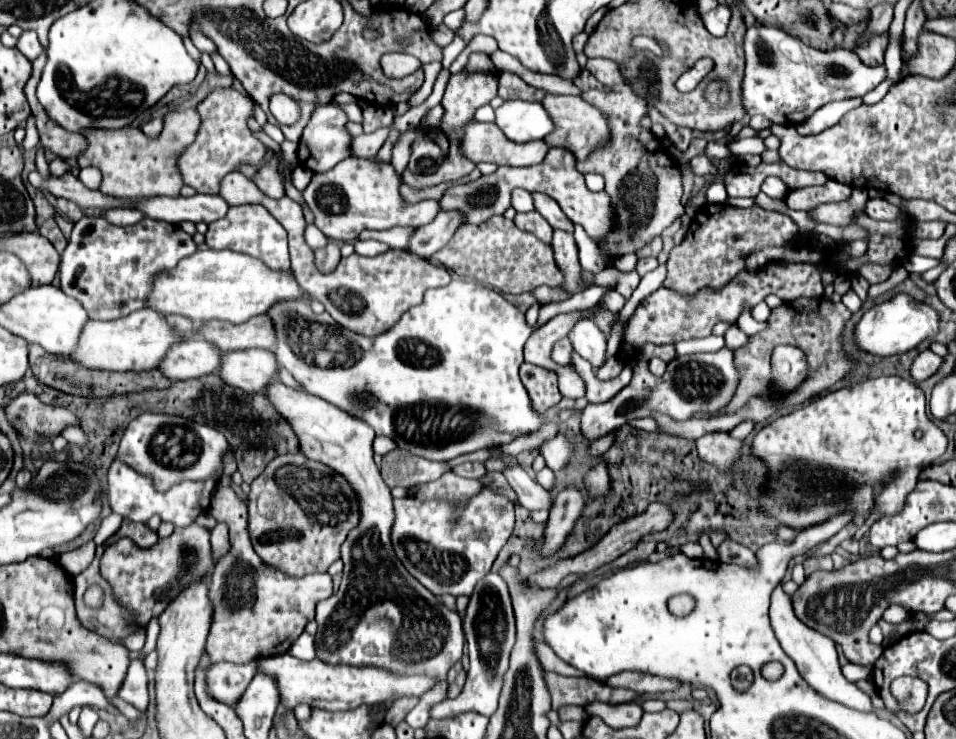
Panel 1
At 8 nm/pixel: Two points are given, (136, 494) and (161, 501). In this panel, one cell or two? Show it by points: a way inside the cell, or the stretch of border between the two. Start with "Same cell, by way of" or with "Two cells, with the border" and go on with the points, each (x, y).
Same cell, by way of (149, 495)

